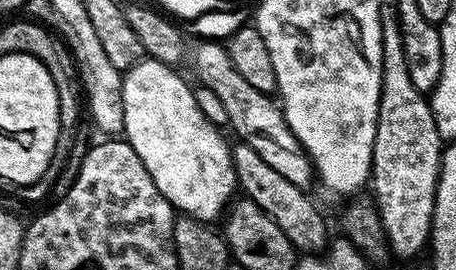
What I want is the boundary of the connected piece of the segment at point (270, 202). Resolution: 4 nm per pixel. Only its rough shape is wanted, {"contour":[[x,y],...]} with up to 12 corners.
{"contour":[[252,146],[232,148],[241,195],[304,254],[325,251],[326,222],[307,191]]}

